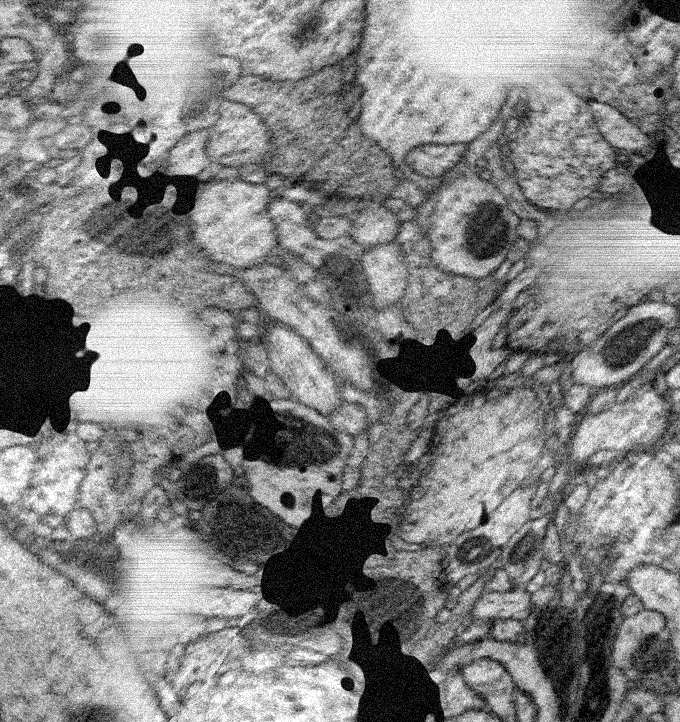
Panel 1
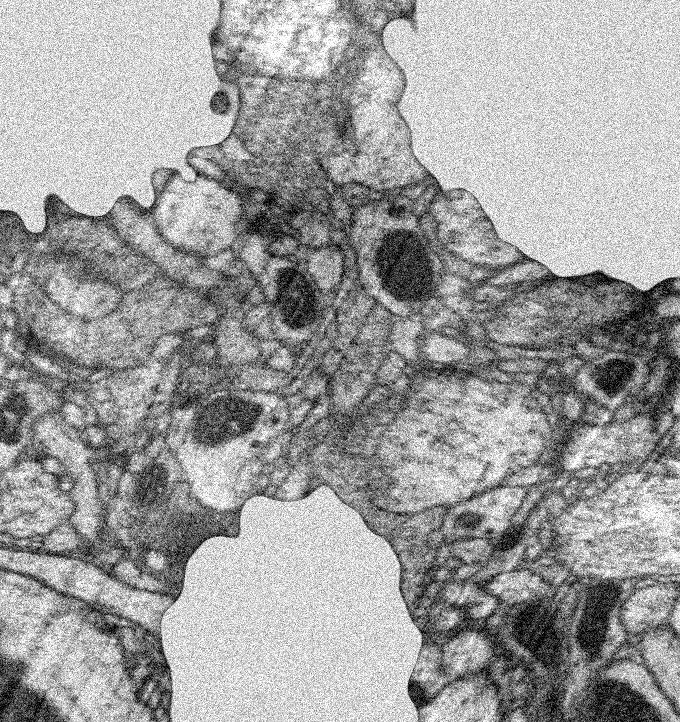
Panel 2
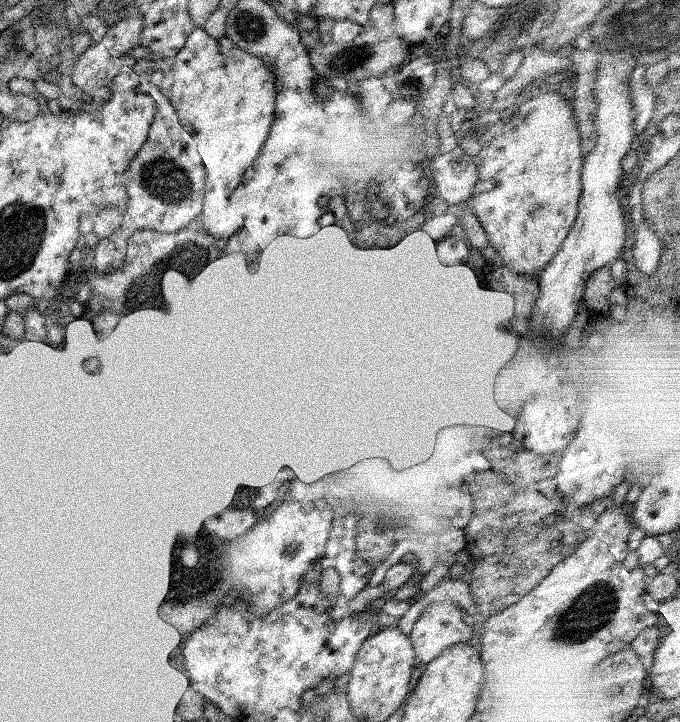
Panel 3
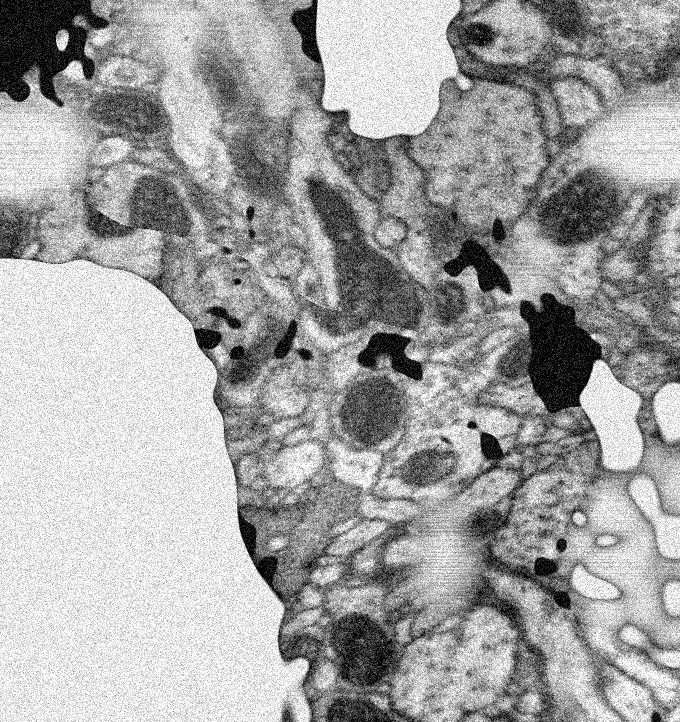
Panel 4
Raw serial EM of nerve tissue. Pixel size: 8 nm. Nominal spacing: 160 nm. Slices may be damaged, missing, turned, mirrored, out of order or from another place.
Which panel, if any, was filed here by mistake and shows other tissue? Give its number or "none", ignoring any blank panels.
3

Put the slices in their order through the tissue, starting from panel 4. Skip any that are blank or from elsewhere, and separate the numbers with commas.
4, 2, 1

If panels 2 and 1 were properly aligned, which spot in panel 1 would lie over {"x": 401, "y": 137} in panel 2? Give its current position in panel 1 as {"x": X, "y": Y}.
{"x": 421, "y": 99}

